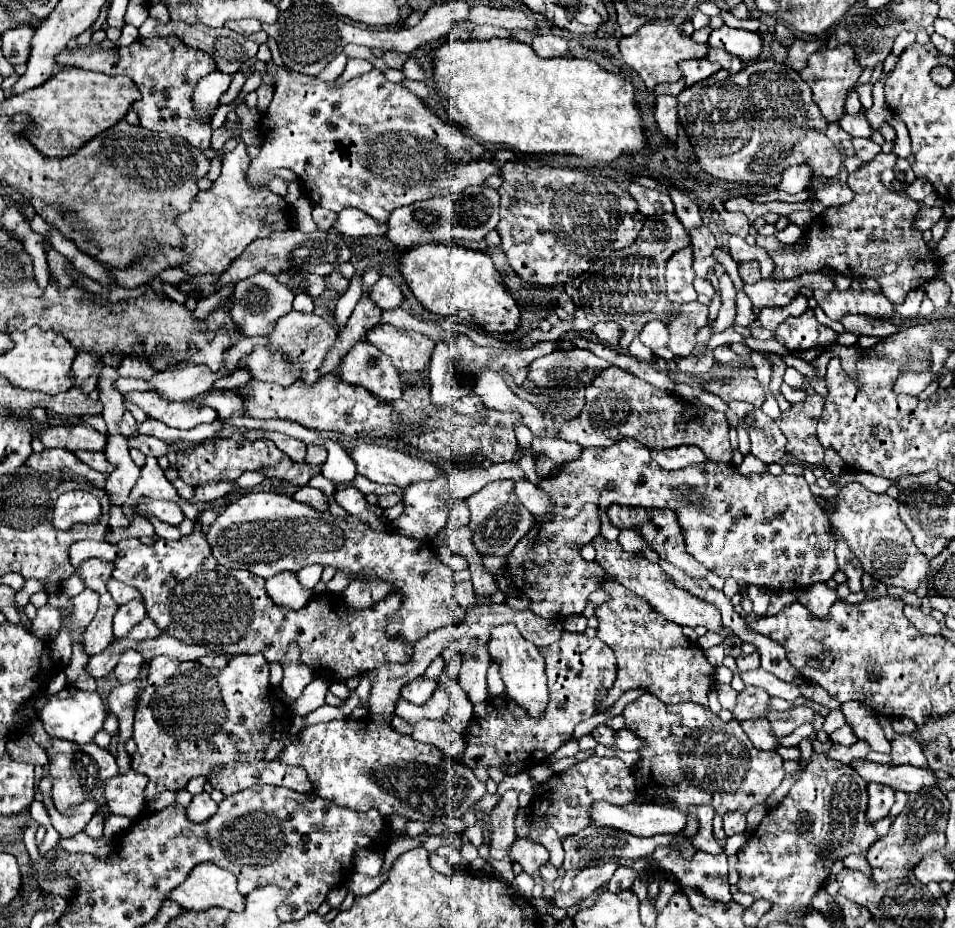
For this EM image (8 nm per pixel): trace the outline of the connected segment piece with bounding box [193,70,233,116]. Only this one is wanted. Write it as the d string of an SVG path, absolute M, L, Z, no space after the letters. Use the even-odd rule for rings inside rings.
M219 70L205 76L193 94L195 110L199 110L201 114L207 114L207 116L213 116L215 110L219 108L219 98L229 88L231 80L233 80L231 74L223 74Z

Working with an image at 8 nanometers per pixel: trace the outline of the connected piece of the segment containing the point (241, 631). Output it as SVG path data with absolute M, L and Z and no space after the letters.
M199 520L195 522L193 532L189 536L181 536L179 540L171 542L171 540L159 538L151 546L145 546L139 540L121 540L119 548L123 556L115 560L113 576L129 586L135 586L143 594L149 618L169 636L185 644L199 644L199 646L207 646L215 652L225 652L225 654L263 654L265 660L271 664L271 662L281 662L291 640L297 640L301 648L303 664L311 668L315 678L325 680L325 682L345 682L385 662L405 664L413 654L413 646L409 642L403 642L403 638L389 638L385 634L387 620L401 606L399 594L391 592L377 604L369 608L361 608L361 610L351 608L337 594L331 594L331 592L313 596L301 610L289 610L285 606L277 606L269 598L263 578L247 570L229 570L225 566L219 566L219 562L215 562L207 546L205 534L201 532Z

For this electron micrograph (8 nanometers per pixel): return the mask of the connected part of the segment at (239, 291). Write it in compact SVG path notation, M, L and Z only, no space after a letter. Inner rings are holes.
M259 272L243 282L237 282L237 286L233 290L233 298L235 298L235 302L233 302L231 314L233 314L233 320L241 326L241 332L245 336L269 336L271 330L275 328L275 322L281 316L291 312L295 294L285 284L277 282L275 276Z

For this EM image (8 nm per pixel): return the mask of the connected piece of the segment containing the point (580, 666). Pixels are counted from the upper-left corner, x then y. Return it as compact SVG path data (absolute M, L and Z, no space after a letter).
M561 632L561 638L551 646L539 648L539 654L545 660L547 672L547 710L539 718L533 718L507 694L489 694L487 700L473 706L473 716L463 732L467 746L457 758L459 764L469 766L471 770L499 768L505 774L523 772L555 754L563 744L571 740L575 726L597 712L603 694L613 686L615 680L617 662L613 650L599 638L587 638L579 632Z

